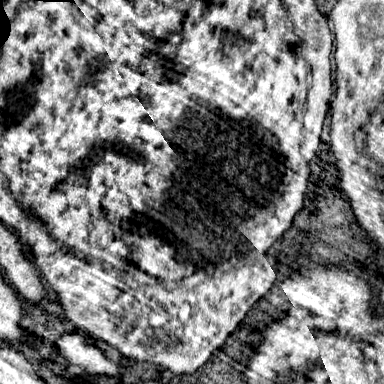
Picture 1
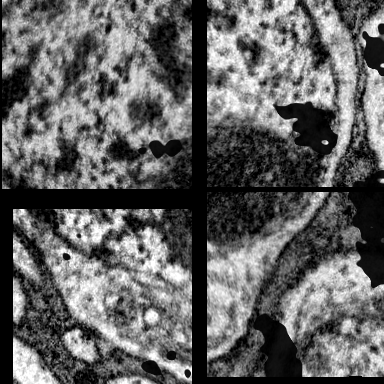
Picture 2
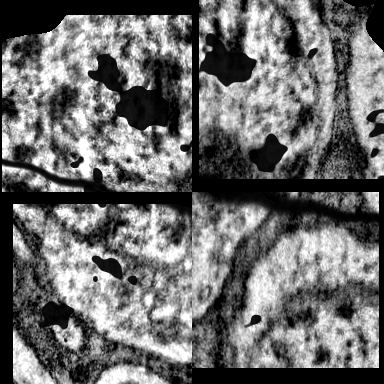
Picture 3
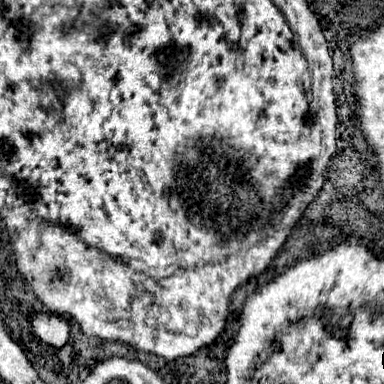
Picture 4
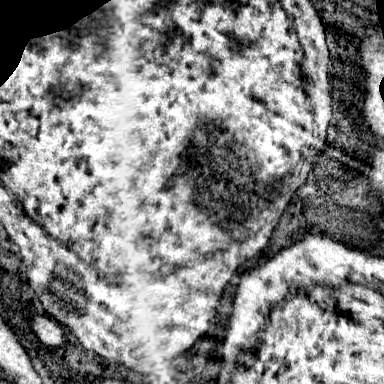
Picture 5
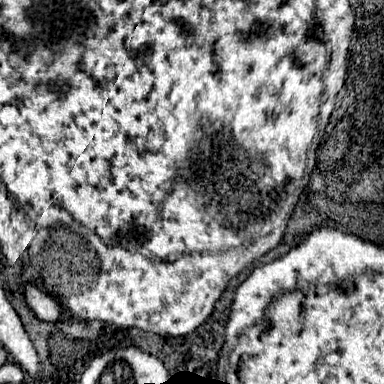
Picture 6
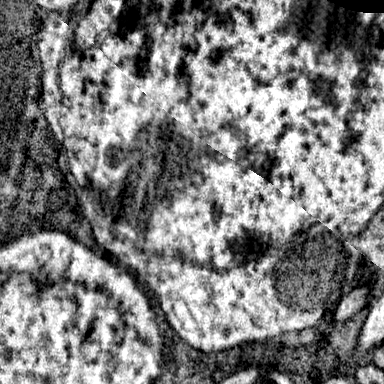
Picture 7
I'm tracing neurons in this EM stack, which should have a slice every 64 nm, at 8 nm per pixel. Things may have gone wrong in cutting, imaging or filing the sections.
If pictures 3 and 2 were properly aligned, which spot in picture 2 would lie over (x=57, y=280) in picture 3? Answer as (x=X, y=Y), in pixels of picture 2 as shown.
(x=59, y=291)

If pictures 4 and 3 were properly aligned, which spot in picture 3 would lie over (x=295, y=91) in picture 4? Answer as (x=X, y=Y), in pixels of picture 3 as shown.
(x=295, y=85)

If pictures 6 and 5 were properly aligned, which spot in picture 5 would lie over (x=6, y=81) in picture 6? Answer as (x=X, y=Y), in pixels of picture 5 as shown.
(x=18, y=85)

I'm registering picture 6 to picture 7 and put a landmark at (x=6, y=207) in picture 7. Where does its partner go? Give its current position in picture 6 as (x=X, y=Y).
(x=365, y=203)

